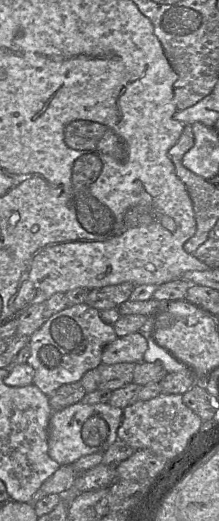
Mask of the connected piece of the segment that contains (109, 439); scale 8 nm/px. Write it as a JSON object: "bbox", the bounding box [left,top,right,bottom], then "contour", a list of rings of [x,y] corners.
{"bbox":[48,402,123,465],"contour":[[[78,402],[52,413],[48,429],[48,453],[60,465],[72,465],[80,457],[104,453],[118,439],[123,409],[107,403]]]}

